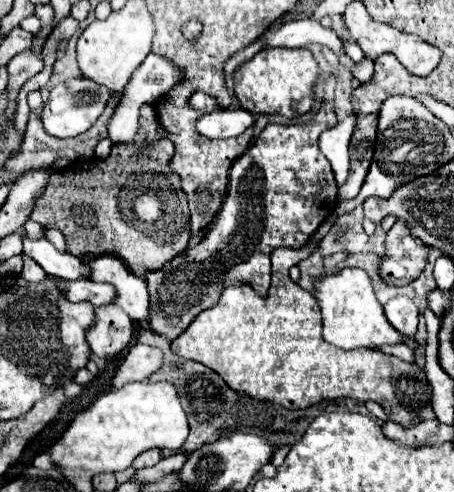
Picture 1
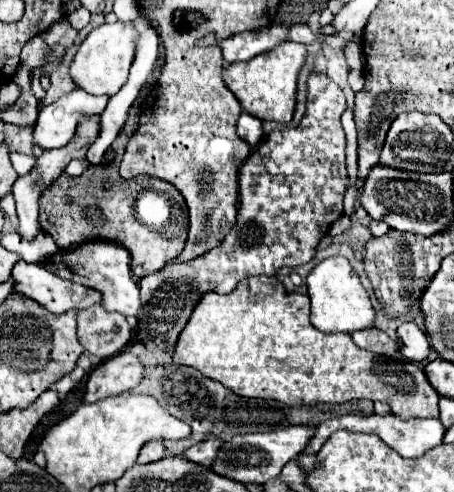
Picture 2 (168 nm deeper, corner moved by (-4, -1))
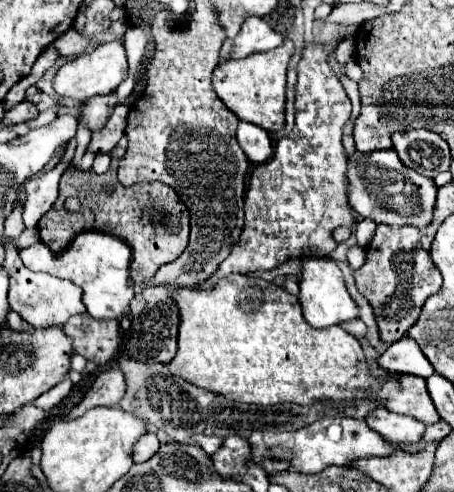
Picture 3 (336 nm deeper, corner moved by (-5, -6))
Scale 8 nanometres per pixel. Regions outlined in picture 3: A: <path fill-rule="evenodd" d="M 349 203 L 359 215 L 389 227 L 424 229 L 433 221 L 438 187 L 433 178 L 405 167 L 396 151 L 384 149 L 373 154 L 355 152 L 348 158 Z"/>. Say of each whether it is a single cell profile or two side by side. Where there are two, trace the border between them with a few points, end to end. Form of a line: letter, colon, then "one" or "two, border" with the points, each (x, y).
A: one

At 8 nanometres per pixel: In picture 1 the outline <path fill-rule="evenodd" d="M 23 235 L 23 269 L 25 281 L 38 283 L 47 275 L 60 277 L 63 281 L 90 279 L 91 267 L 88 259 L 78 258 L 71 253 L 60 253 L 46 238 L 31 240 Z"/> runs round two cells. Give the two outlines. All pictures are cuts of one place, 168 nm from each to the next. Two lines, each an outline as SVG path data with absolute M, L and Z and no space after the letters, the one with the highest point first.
M23 235L23 253L32 257L47 275L60 277L63 281L90 279L91 267L88 259L78 258L71 253L60 253L46 238L31 240Z
M23 253L22 259L23 269L21 272L21 277L23 277L25 281L38 283L47 277L47 273L44 272L44 269L42 269L36 261L32 260L32 257L26 255L26 253Z

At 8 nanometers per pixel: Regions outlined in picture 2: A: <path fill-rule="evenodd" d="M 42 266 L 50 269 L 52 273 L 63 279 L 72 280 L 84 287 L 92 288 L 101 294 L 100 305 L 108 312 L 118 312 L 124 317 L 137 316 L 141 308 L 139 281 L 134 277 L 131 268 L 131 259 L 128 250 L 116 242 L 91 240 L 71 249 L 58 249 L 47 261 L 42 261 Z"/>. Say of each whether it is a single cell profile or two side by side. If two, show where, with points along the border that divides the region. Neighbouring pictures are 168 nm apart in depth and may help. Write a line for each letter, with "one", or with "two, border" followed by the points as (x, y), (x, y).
A: one

